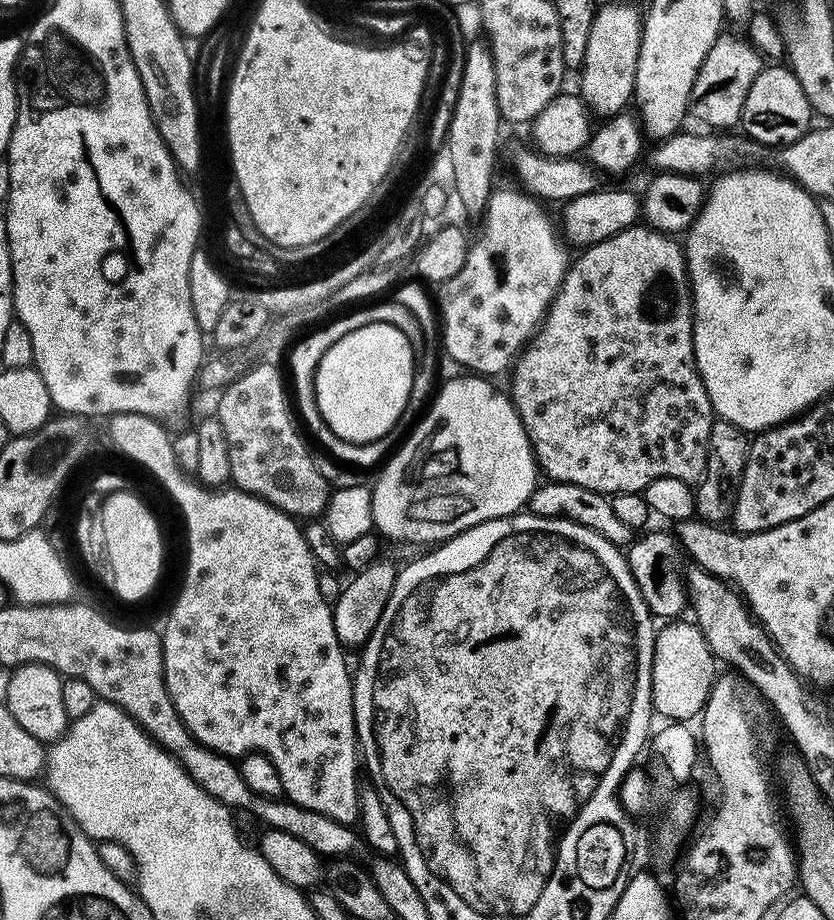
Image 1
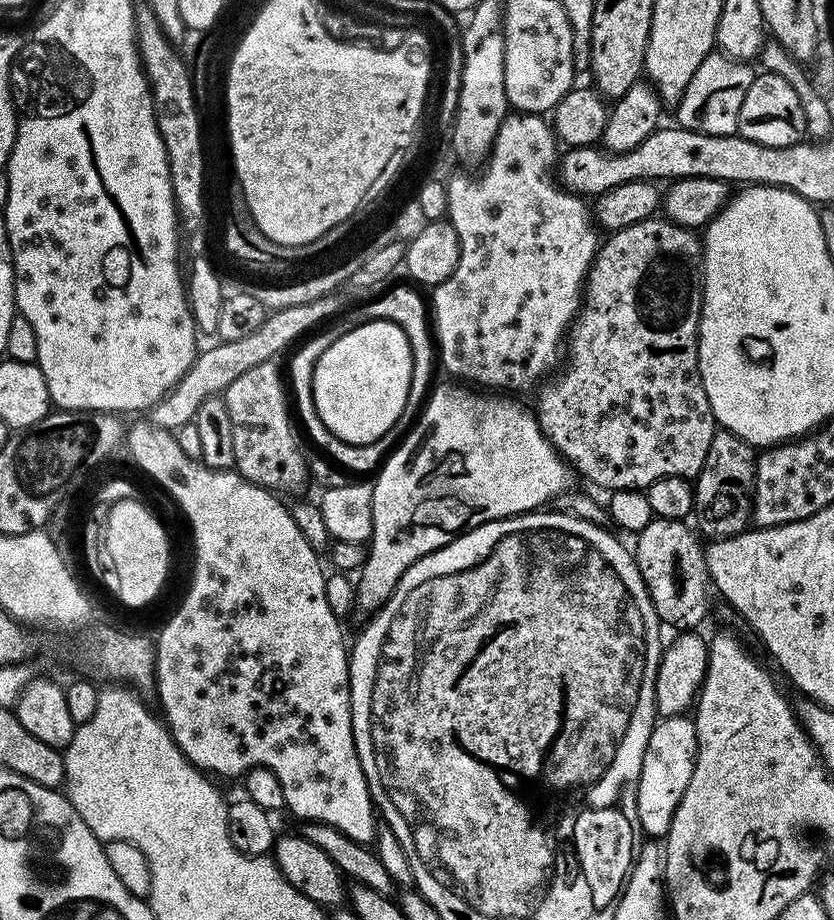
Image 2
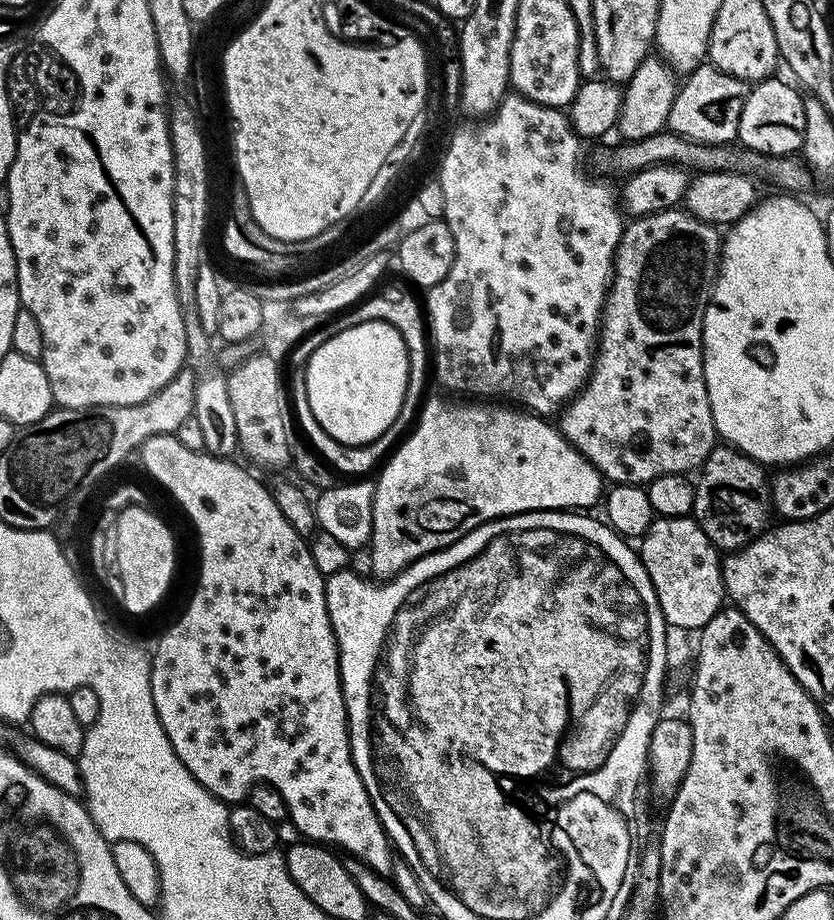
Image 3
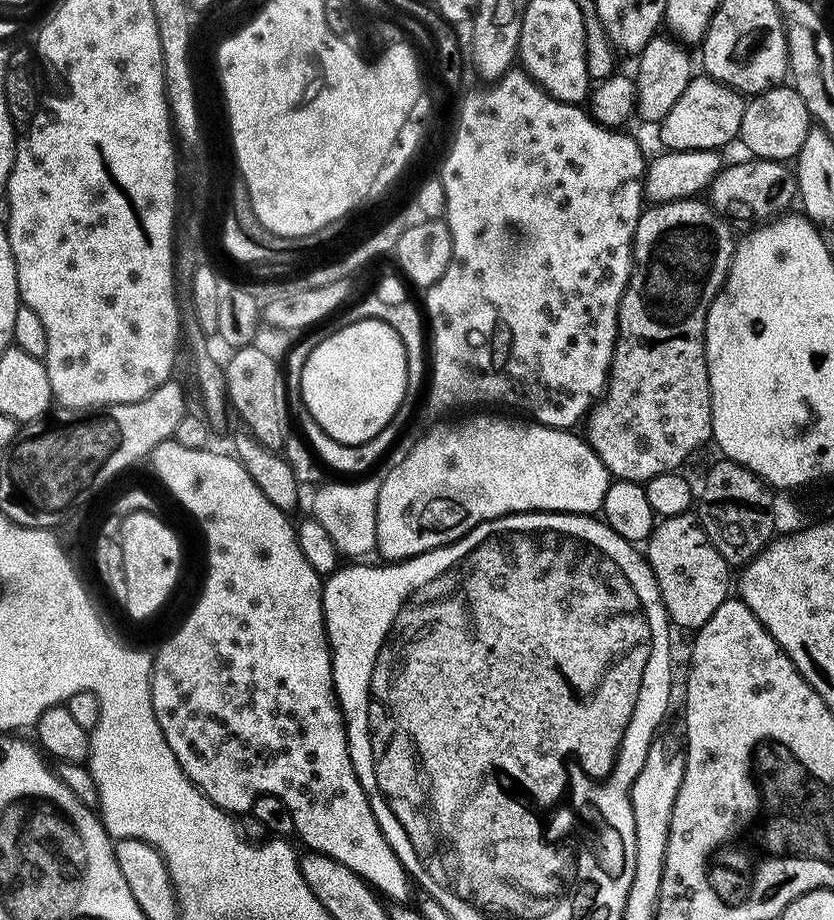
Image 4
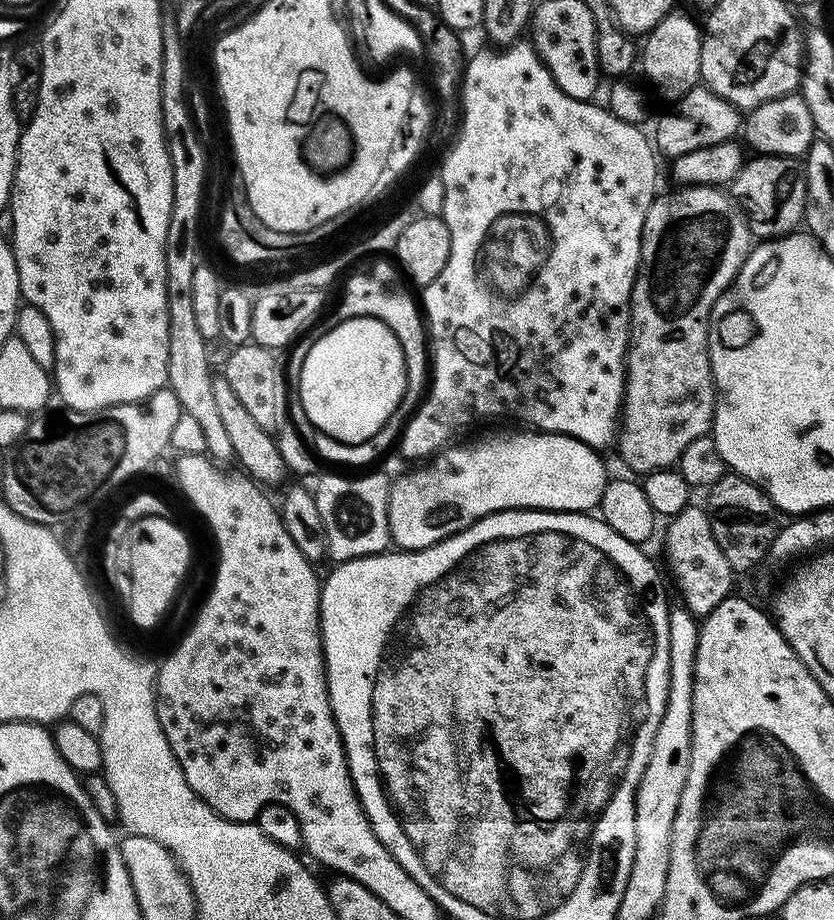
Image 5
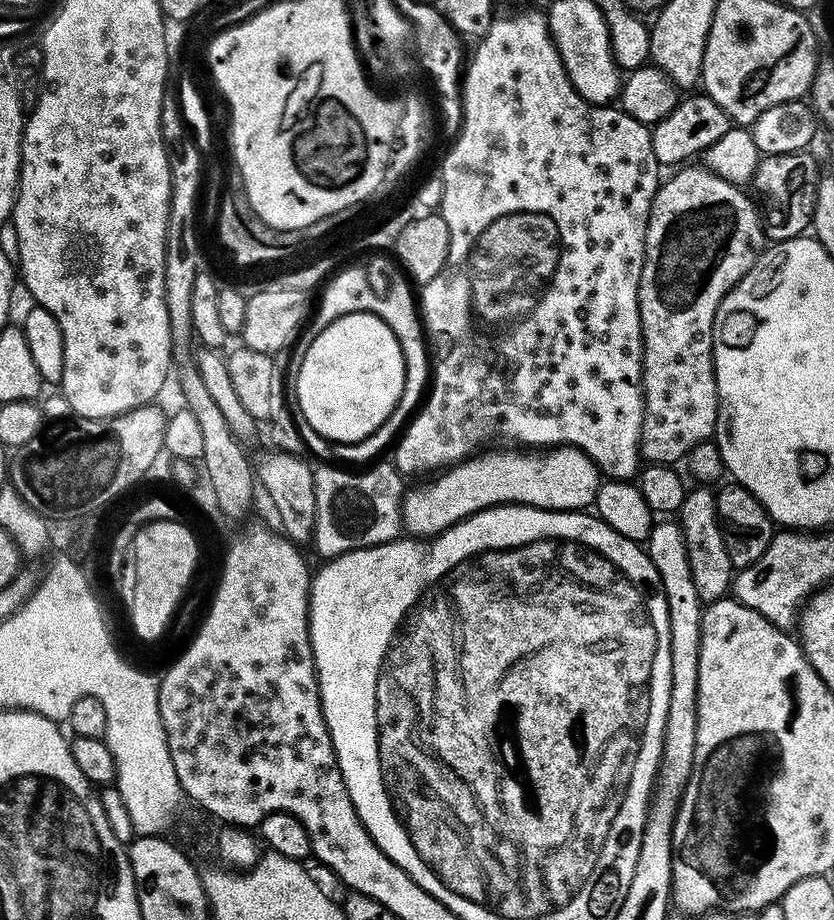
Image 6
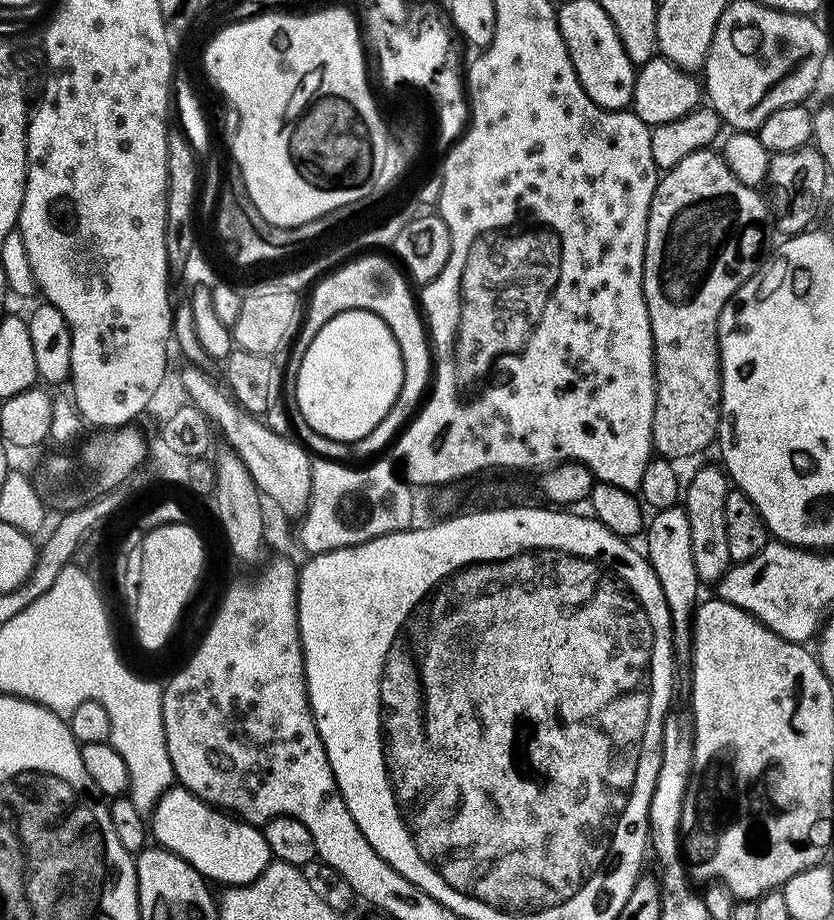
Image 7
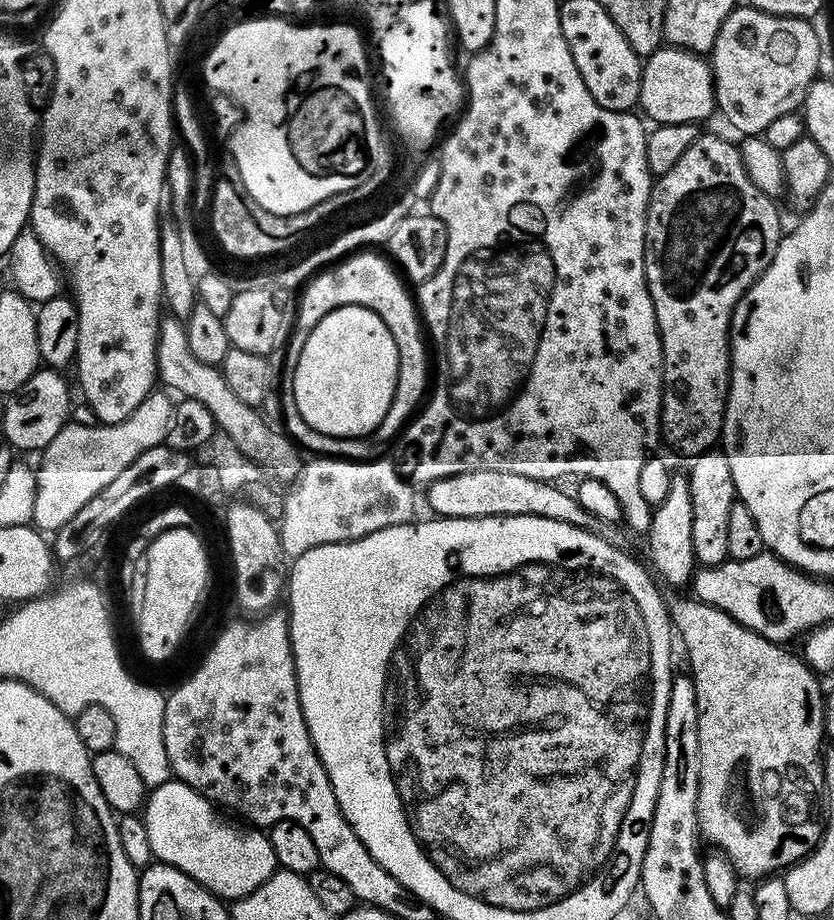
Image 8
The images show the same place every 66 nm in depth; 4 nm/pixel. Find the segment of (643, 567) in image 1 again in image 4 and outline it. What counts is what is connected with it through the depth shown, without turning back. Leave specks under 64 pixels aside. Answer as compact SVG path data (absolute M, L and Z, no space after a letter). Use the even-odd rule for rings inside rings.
M685 514L683 516L665 516L653 528L651 536L646 541L646 559L652 567L654 578L658 582L658 590L662 594L662 602L668 611L669 621L680 628L695 630L710 622L710 614L722 606L724 600L729 599L728 572L730 566L718 554L718 550L708 540L704 528L700 525L695 515Z

